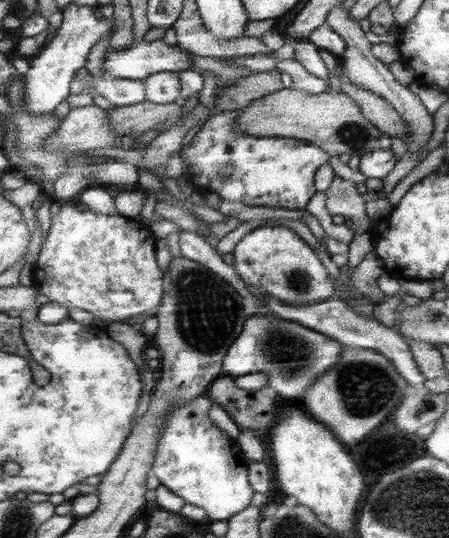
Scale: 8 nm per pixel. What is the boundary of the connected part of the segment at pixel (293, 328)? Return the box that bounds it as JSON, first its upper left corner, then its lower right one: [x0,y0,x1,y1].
[224,315,343,404]

